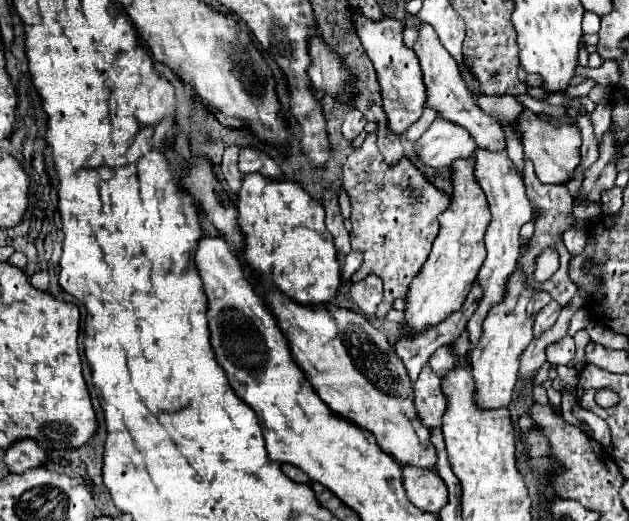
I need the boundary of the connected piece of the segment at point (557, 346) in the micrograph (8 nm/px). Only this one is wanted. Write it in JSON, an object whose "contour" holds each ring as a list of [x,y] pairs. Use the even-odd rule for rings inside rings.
{"contour":[[[566,335],[564,339],[546,347],[546,359],[556,365],[568,365],[574,359],[574,339]]]}

